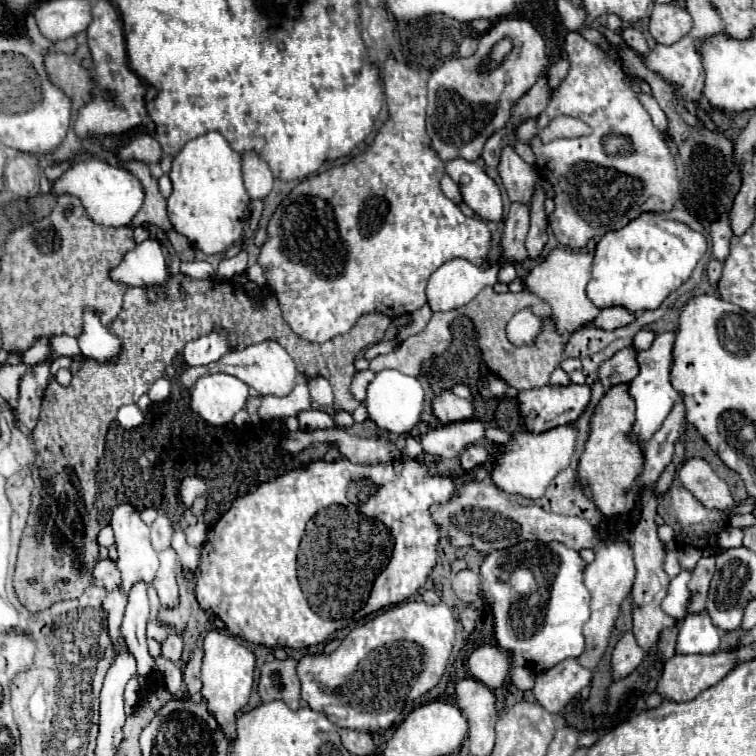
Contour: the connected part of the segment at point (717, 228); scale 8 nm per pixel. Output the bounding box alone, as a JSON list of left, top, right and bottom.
[711,216,733,264]

